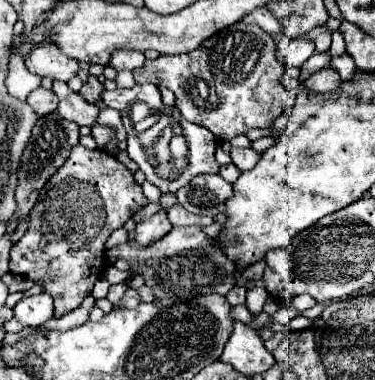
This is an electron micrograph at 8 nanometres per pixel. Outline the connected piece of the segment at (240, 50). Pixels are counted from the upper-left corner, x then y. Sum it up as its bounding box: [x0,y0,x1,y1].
[133,21,295,141]

